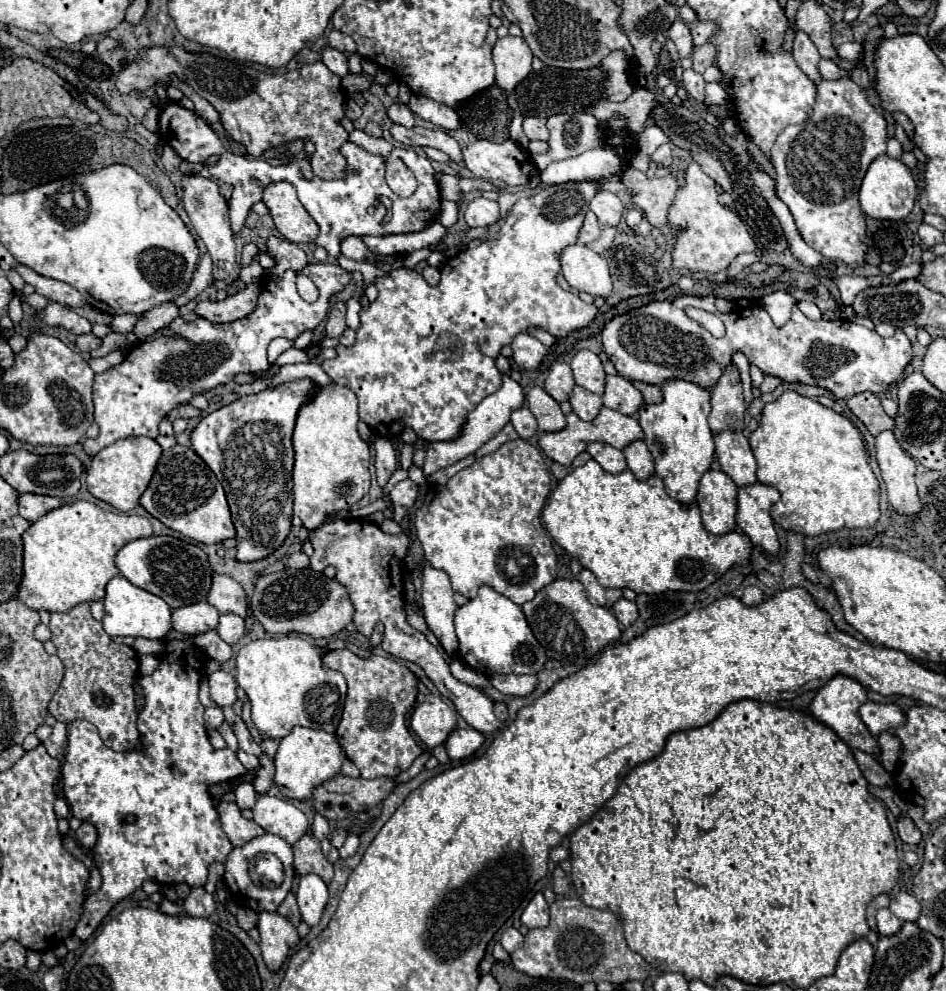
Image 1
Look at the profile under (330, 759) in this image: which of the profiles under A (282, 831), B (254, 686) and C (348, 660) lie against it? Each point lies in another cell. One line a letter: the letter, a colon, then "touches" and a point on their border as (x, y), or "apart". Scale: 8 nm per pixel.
A: touches (286, 797)
B: touches (308, 728)
C: touches (339, 745)

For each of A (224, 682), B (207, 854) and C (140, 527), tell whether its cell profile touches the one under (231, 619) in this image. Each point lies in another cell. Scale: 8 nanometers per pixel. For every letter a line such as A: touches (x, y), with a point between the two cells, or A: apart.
A: apart
B: touches (222, 638)
C: apart

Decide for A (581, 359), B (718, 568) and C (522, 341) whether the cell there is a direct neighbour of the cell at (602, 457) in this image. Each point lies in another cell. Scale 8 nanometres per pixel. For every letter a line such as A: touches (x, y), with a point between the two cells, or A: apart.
A: apart
B: touches (607, 470)
C: apart

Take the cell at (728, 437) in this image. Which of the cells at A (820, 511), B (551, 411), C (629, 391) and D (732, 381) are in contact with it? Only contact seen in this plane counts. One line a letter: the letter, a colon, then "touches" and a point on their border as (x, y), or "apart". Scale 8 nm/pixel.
A: touches (754, 457)
B: apart
C: apart
D: touches (729, 430)

